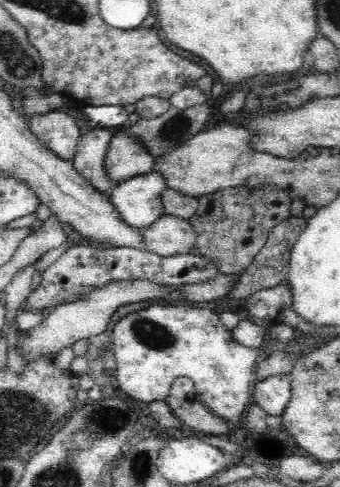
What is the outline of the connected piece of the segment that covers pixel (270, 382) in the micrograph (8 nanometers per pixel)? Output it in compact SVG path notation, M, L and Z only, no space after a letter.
M291 374L267 376L254 386L252 400L269 416L282 417L292 394Z

